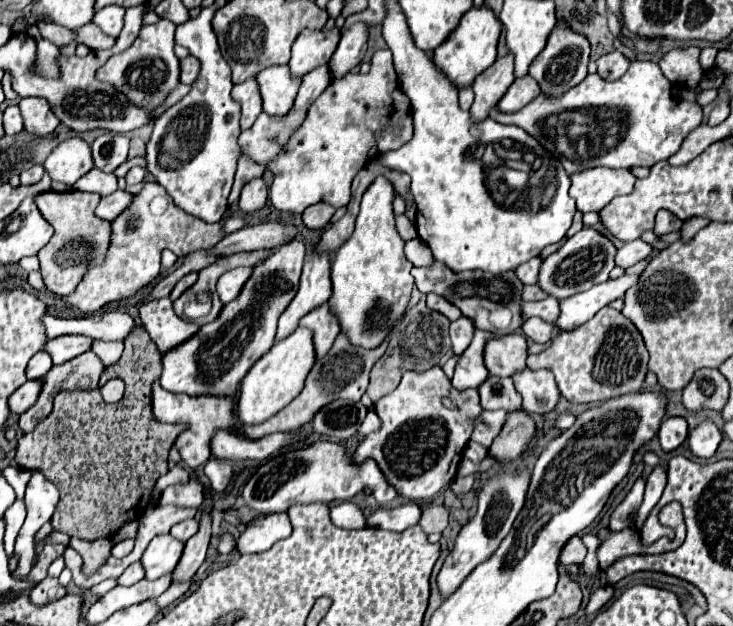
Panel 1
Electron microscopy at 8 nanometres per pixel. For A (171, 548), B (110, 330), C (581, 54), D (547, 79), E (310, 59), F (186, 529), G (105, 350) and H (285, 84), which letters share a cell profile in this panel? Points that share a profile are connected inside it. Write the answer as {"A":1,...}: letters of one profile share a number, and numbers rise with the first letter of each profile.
{"A":1,"B":2,"C":3,"D":3,"E":4,"F":5,"G":6,"H":7}

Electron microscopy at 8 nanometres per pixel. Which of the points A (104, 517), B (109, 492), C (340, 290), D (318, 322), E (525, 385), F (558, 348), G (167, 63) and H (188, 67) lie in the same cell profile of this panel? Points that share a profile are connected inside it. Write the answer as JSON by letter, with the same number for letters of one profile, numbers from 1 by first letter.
{"A":1,"B":1,"C":2,"D":3,"E":4,"F":5,"G":6,"H":7}

